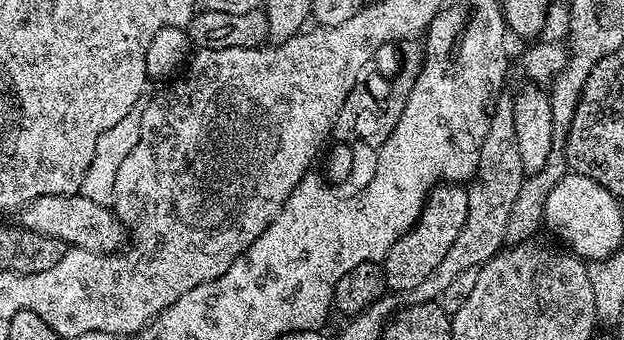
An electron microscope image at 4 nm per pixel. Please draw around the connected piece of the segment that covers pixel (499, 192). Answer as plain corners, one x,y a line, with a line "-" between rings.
503,95
498,98
494,108
492,123
488,123
488,135
484,135
484,147
480,147
478,169
466,189
468,219
464,219
464,227
460,229
456,243
452,243
448,249
448,255
444,255
440,267
436,267
436,271
432,271
432,275
428,275
420,287
412,287
412,291
404,295
406,305
437,302
444,287
448,287
456,275
469,269
478,269
502,252
506,245
508,217
512,215
512,205
516,203
516,195
520,195
520,187
527,176
524,163
520,163
520,146
516,144
514,103
509,96

